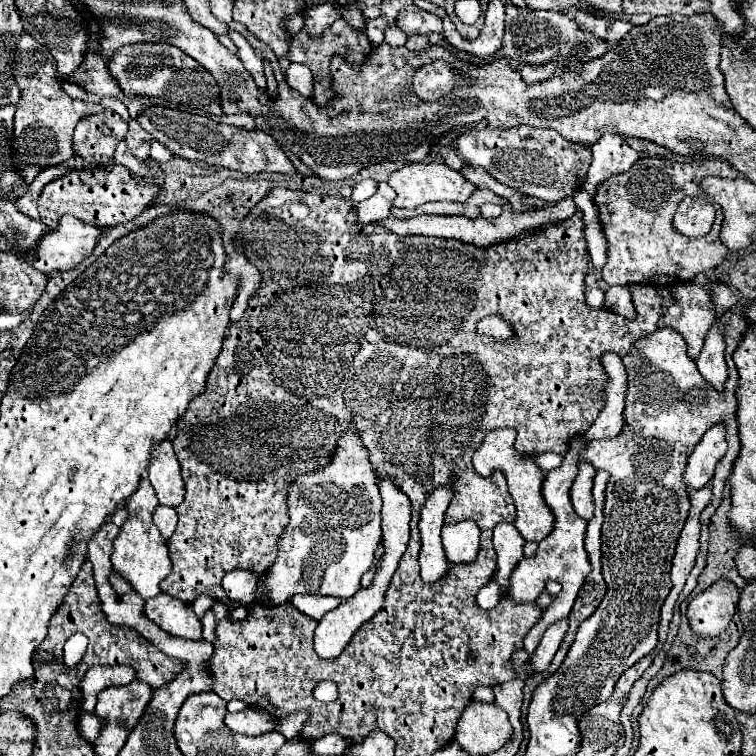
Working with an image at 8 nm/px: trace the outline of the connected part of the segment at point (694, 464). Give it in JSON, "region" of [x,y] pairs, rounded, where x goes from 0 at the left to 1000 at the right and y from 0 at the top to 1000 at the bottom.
{"region":[[[946,562],[940,565],[930,581],[919,589],[914,604],[909,607],[909,620],[906,620],[906,644],[911,652],[933,644],[946,623],[946,615],[962,597],[962,583],[959,583],[959,562]]]}

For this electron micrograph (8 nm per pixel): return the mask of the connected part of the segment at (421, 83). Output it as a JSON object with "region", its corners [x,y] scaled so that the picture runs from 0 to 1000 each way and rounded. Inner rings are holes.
{"region":[[[575,81],[549,97],[544,107],[544,120],[557,134],[578,134],[586,126],[597,123],[602,110],[604,110],[604,99],[597,94],[597,89],[591,89],[591,83]]]}

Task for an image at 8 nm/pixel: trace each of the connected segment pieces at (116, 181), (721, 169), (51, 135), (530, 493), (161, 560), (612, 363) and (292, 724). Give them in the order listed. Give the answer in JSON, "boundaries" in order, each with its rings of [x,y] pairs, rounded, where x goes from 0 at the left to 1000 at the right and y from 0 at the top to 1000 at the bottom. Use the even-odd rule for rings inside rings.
{"boundaries":[[[[115,221],[107,226],[94,226],[86,234],[60,245],[52,258],[52,284],[65,303],[73,303],[75,292],[89,282],[128,300],[152,300],[157,295],[176,292],[176,287],[205,269],[210,255],[213,247],[208,242],[173,229],[168,221]]],[[[848,208],[832,229],[813,231],[792,245],[787,271],[800,313],[806,319],[803,348],[795,358],[806,377],[866,377],[888,380],[917,372],[922,364],[946,356],[962,340],[962,327],[951,319],[956,279],[951,274],[946,298],[933,313],[906,313],[893,306],[888,290],[903,261],[927,258],[925,242],[930,234],[975,234],[978,229],[954,210],[919,216],[896,216],[869,208]]],[[[30,44],[30,49],[22,54],[22,112],[28,130],[20,147],[15,200],[17,216],[22,224],[28,224],[33,239],[41,242],[54,224],[99,210],[99,200],[94,194],[99,165],[107,155],[134,149],[136,142],[94,131],[81,118],[73,83],[67,83],[67,70],[60,70],[60,62],[41,44]]],[[[668,565],[668,567],[649,570],[649,575],[639,578],[636,591],[628,597],[626,618],[639,631],[649,628],[652,620],[663,620],[668,626],[671,642],[673,642],[673,655],[679,657],[681,676],[684,676],[684,684],[681,684],[679,694],[684,697],[684,702],[689,705],[689,710],[694,716],[710,716],[713,718],[731,700],[731,679],[726,676],[726,671],[716,660],[716,631],[718,631],[718,626],[716,626],[713,618],[705,615],[705,604],[684,602],[679,586],[681,586],[681,573],[676,567]]],[[[189,634],[184,639],[181,649],[168,663],[171,684],[168,684],[168,689],[165,689],[165,694],[161,697],[161,706],[159,701],[151,716],[151,729],[147,742],[155,758],[147,761],[147,774],[149,774],[149,779],[157,787],[171,784],[173,774],[176,774],[176,779],[189,792],[205,790],[205,787],[213,784],[210,771],[226,758],[226,739],[224,739],[224,729],[221,729],[221,716],[218,716],[213,705],[210,705],[210,700],[202,692],[202,676],[205,676],[208,668],[210,668],[210,663],[208,663],[205,647],[200,644],[200,639],[194,634]]],[[[800,467],[795,470],[795,483],[803,488],[800,496],[806,499],[798,520],[800,536],[787,560],[774,570],[774,581],[792,581],[790,573],[798,573],[800,581],[808,581],[813,578],[813,573],[821,570],[824,562],[824,522],[827,522],[824,478],[811,467]]],[[[398,938],[398,940],[393,940],[390,946],[382,946],[382,948],[372,951],[364,964],[366,964],[372,972],[377,972],[380,978],[390,978],[390,975],[396,975],[398,959],[403,959],[406,951],[409,951],[409,943],[403,943],[403,940]]]]}

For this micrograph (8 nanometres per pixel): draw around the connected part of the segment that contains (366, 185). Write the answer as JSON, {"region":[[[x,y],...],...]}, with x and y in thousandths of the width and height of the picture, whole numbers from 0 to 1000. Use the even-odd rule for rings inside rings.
{"region":[[[480,237],[480,239],[475,239],[470,247],[467,247],[467,266],[470,269],[475,269],[475,266],[480,266],[480,263],[488,263],[493,255],[499,253],[499,239],[496,237]]]}

